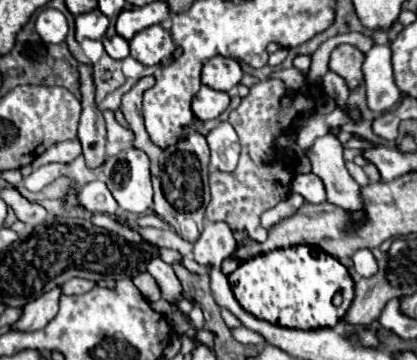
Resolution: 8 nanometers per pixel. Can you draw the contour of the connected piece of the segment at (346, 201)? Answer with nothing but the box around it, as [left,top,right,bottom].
[305,134,361,210]

